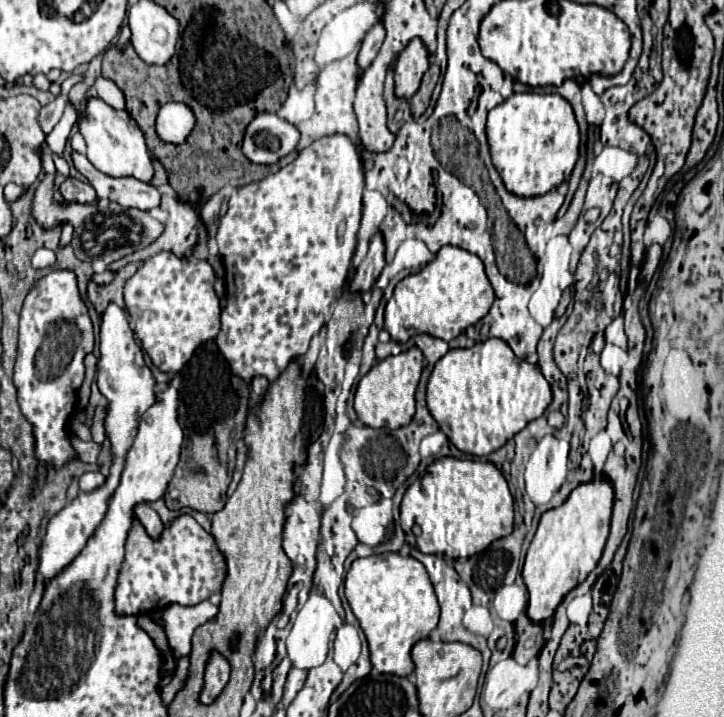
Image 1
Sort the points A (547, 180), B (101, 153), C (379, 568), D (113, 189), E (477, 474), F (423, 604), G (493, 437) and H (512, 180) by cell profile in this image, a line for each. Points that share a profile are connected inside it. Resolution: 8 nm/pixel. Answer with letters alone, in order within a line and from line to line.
A H
B
C F
D
E
G

